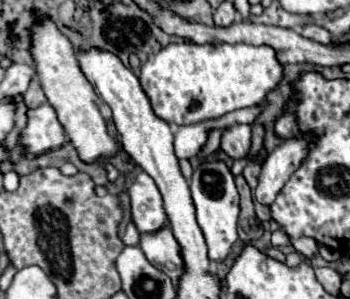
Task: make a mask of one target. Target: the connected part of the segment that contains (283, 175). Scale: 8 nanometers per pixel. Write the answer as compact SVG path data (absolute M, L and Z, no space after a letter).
M313 137L303 139L289 139L283 141L273 153L269 153L261 165L259 183L255 187L255 199L269 207L293 171L301 165L307 155L307 143Z

